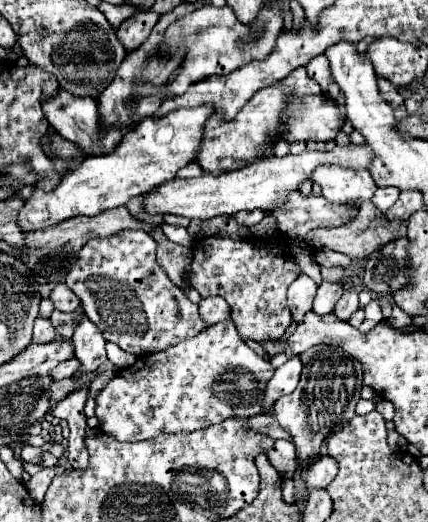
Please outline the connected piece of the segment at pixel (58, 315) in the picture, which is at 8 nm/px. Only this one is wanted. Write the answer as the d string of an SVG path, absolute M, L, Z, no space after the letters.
M52 311L50 321L54 325L54 329L58 331L60 337L64 337L66 341L70 341L76 325L78 325L78 313L62 313L62 311Z

